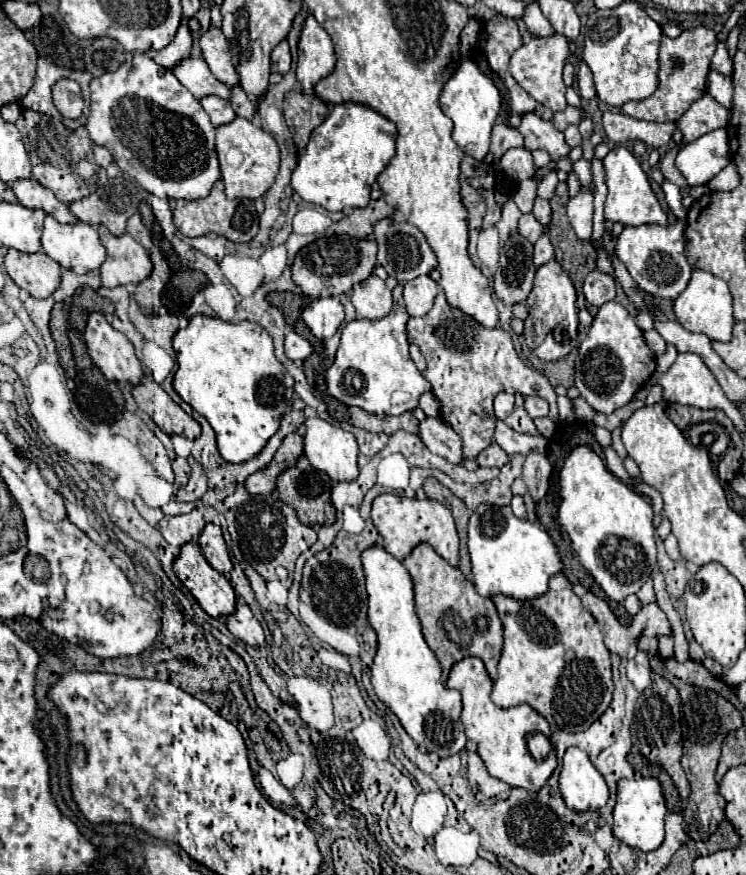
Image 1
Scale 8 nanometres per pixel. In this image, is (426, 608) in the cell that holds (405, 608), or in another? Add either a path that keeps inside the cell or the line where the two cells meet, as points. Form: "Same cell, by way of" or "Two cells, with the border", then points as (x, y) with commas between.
Two cells, with the border (403, 562), (413, 580), (415, 611), (421, 622), (423, 637), (439, 660), (441, 666), (440, 680), (446, 684)

